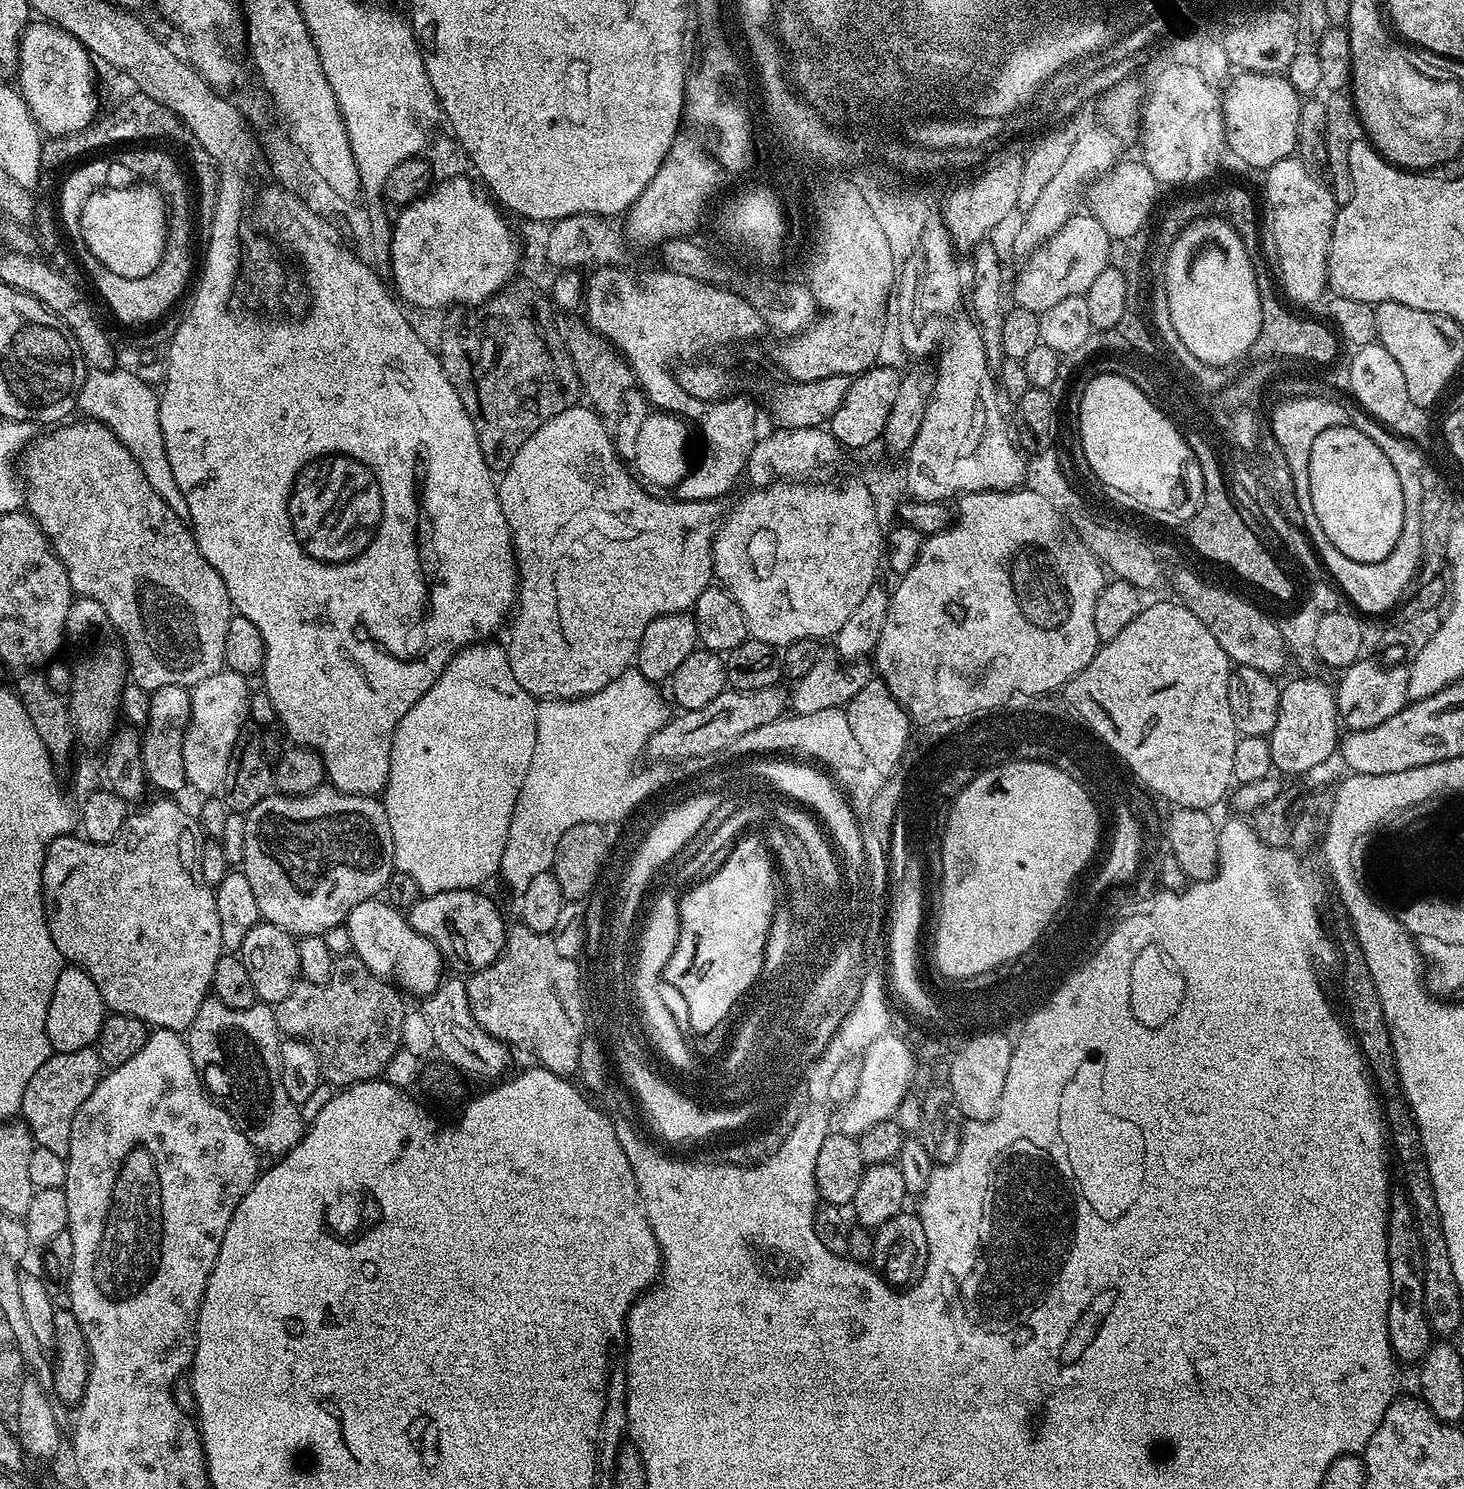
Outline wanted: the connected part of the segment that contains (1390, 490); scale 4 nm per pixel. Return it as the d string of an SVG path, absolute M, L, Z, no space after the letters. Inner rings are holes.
M1352 427L1327 428L1314 438L1308 471L1310 498L1326 538L1346 558L1354 558L1359 564L1382 562L1394 550L1398 534L1402 534L1402 486L1398 486L1392 460L1374 446L1367 433Z

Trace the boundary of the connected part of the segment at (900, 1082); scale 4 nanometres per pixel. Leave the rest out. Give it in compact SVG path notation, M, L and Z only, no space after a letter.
M889 1034L878 1038L878 1042L870 1042L870 1046L862 1054L861 1079L853 1098L850 1098L841 1107L833 1111L831 1125L835 1131L844 1136L858 1138L877 1122L891 1119L902 1100L909 1095L905 1089L912 1080L909 1077L908 1052L903 1053L905 1043L903 1035Z

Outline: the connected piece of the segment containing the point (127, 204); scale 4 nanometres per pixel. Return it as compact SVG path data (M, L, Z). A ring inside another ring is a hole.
M134 183L136 184L128 184L125 188L105 187L101 191L90 194L90 198L86 198L82 206L80 215L78 234L86 242L90 254L94 254L94 258L98 258L102 266L114 270L114 274L122 278L142 278L150 274L164 259L164 243L167 242L169 207L163 193L151 183Z

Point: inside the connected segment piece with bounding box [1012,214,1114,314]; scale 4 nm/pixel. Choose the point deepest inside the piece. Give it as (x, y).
(1064, 266)

